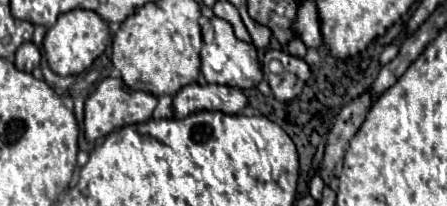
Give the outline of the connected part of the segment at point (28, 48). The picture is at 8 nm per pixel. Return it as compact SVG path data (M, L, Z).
M22 43L16 51L16 67L30 73L40 63L40 49L34 43Z

